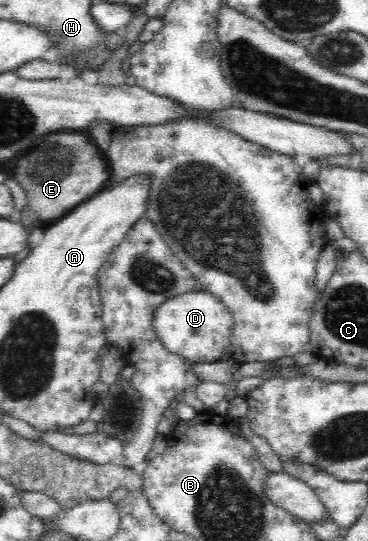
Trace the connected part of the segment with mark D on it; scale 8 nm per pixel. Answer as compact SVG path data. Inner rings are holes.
M191 291L173 296L155 308L153 328L157 339L170 354L181 356L192 363L214 363L231 346L231 311L209 291Z

